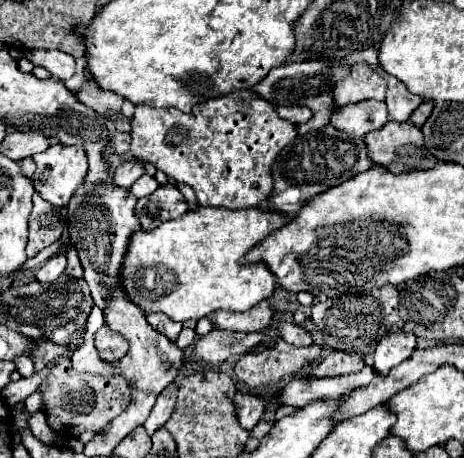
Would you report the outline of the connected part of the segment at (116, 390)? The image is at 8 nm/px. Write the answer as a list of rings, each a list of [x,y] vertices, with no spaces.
[[[78,329],[76,333],[72,333],[68,343],[64,345],[56,345],[52,341],[36,341],[32,347],[32,361],[34,361],[36,373],[48,367],[50,363],[54,363],[54,367],[48,371],[48,375],[38,387],[44,401],[46,421],[54,431],[66,433],[70,437],[76,437],[82,431],[100,433],[114,417],[118,417],[128,407],[128,401],[130,401],[130,387],[122,375],[102,377],[102,375],[78,373],[72,369],[70,357],[66,357],[66,351],[78,349],[84,343],[84,333],[86,329]]]

